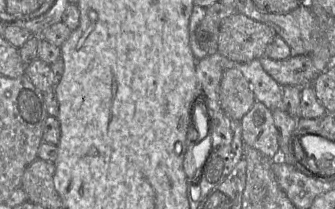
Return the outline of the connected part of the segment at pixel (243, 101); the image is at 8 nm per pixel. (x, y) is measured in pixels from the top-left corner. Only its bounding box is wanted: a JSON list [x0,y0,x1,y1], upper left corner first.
[219,68,256,121]

